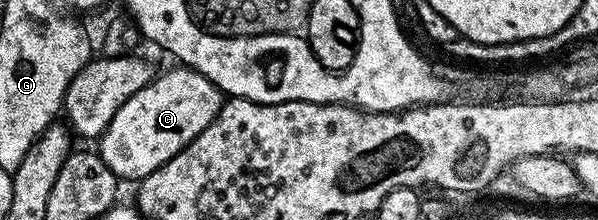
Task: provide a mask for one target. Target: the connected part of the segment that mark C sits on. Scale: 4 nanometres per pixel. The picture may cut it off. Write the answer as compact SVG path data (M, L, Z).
M173 66L170 72L156 77L153 83L143 86L139 94L127 98L123 106L109 118L107 130L99 137L99 155L103 162L122 181L140 182L147 174L159 170L179 150L183 150L219 114L223 94L193 68Z

